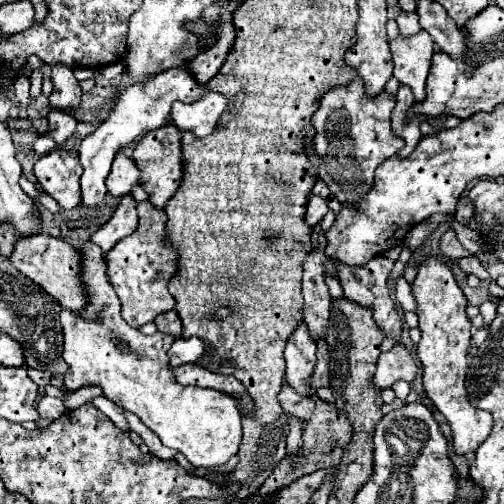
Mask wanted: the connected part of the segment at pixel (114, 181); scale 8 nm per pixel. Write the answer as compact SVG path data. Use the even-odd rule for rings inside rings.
M118 152L112 170L106 178L106 186L108 186L108 194L114 198L120 198L124 194L130 194L130 190L138 184L140 180L140 170L134 164L134 160L130 160L124 152Z

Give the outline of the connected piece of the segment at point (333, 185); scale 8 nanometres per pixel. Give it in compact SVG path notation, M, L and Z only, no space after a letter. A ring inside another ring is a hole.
M354 78L346 86L328 90L324 100L320 100L320 108L312 118L316 130L314 148L322 156L320 178L340 202L362 198L374 184L374 170L404 148L404 140L394 136L390 128L392 110L394 96L388 92L368 96L362 78Z

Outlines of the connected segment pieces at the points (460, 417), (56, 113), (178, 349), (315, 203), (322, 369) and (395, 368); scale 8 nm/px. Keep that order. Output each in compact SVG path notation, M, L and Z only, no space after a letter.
M428 256L420 266L412 282L412 294L416 298L418 328L422 340L418 344L418 358L424 368L424 392L432 400L434 408L444 414L454 434L456 454L476 452L478 444L488 438L492 430L492 414L472 408L466 394L466 374L468 374L468 348L470 348L470 318L466 314L466 298L452 270L444 264L440 256Z
M52 110L52 114L48 114L48 122L50 122L50 132L48 136L52 140L56 140L56 144L64 144L76 130L78 120L62 110Z
M176 338L168 350L168 356L172 368L196 362L200 356L204 356L204 342L200 338Z
M310 194L310 196L308 196L308 204L306 204L306 214L304 214L306 224L308 224L308 226L318 224L318 222L324 218L326 212L328 212L326 200L320 198L320 196L316 196L316 194Z
M326 342L318 344L318 362L312 376L312 398L316 398L316 388L328 388L328 348Z
M398 344L392 350L380 354L374 382L378 384L378 388L390 388L396 380L412 382L416 378L416 372L418 372L418 368L416 368L416 362L414 362L410 350L402 344Z

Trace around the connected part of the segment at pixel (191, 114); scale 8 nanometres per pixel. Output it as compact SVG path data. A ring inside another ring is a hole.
M208 92L200 100L192 104L176 102L172 104L172 122L184 132L192 132L194 136L202 138L208 136L216 128L216 120L228 108L228 100L218 92Z

